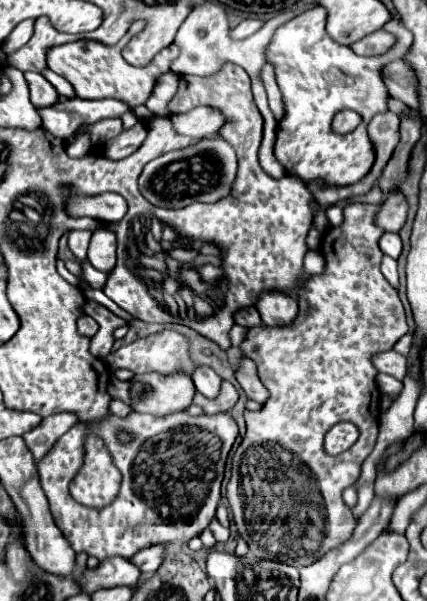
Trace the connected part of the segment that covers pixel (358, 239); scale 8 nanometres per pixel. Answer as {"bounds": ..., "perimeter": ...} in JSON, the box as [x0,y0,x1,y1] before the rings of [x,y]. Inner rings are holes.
{"bounds":[228,203,408,567],"perimeter":[[[352,203],[344,207],[344,223],[340,227],[330,227],[324,233],[324,275],[310,277],[302,287],[304,291],[298,293],[300,313],[296,321],[288,327],[248,329],[242,343],[244,355],[256,363],[258,377],[270,391],[270,399],[264,403],[262,411],[244,413],[246,435],[232,459],[228,501],[242,539],[258,559],[276,559],[294,567],[312,565],[328,549],[344,543],[356,527],[350,507],[342,501],[342,491],[358,481],[360,465],[376,443],[380,399],[376,397],[378,387],[374,377],[378,371],[372,365],[372,357],[390,351],[408,331],[398,291],[390,287],[380,273],[384,255],[378,247],[384,231],[376,225],[380,205],[382,203]],[[340,421],[354,423],[360,437],[348,451],[332,457],[324,451],[324,435]]]}

